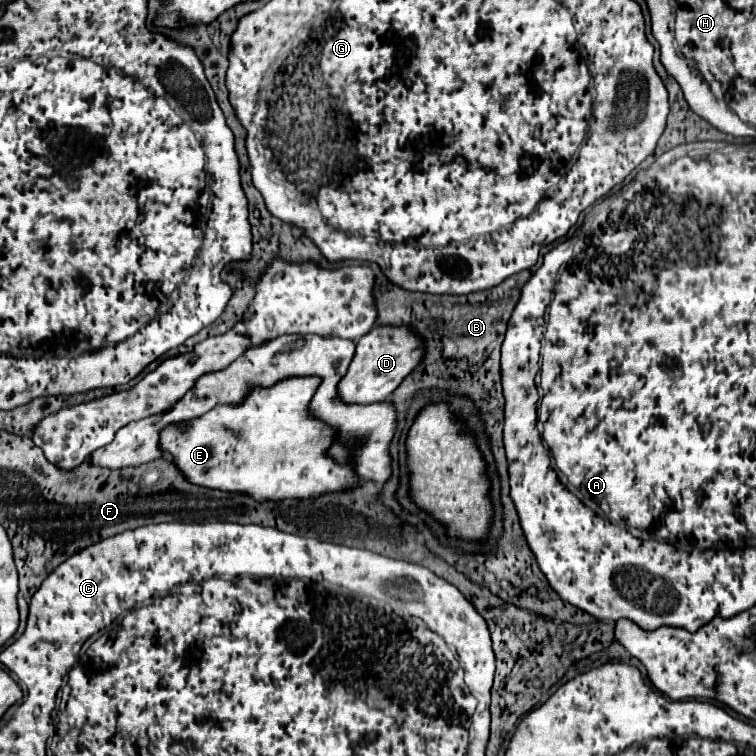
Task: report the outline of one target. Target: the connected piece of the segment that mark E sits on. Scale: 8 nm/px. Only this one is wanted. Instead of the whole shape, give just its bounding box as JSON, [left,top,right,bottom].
[162,377,358,499]

